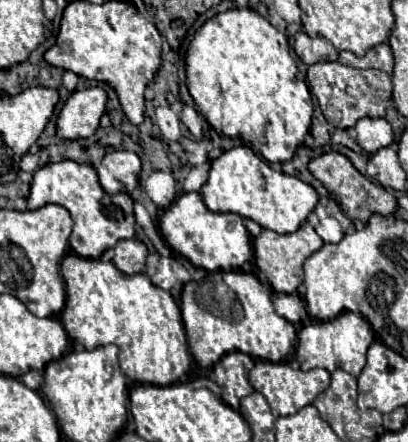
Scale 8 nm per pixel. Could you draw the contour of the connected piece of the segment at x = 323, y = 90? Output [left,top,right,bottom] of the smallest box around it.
[308,61,392,129]

